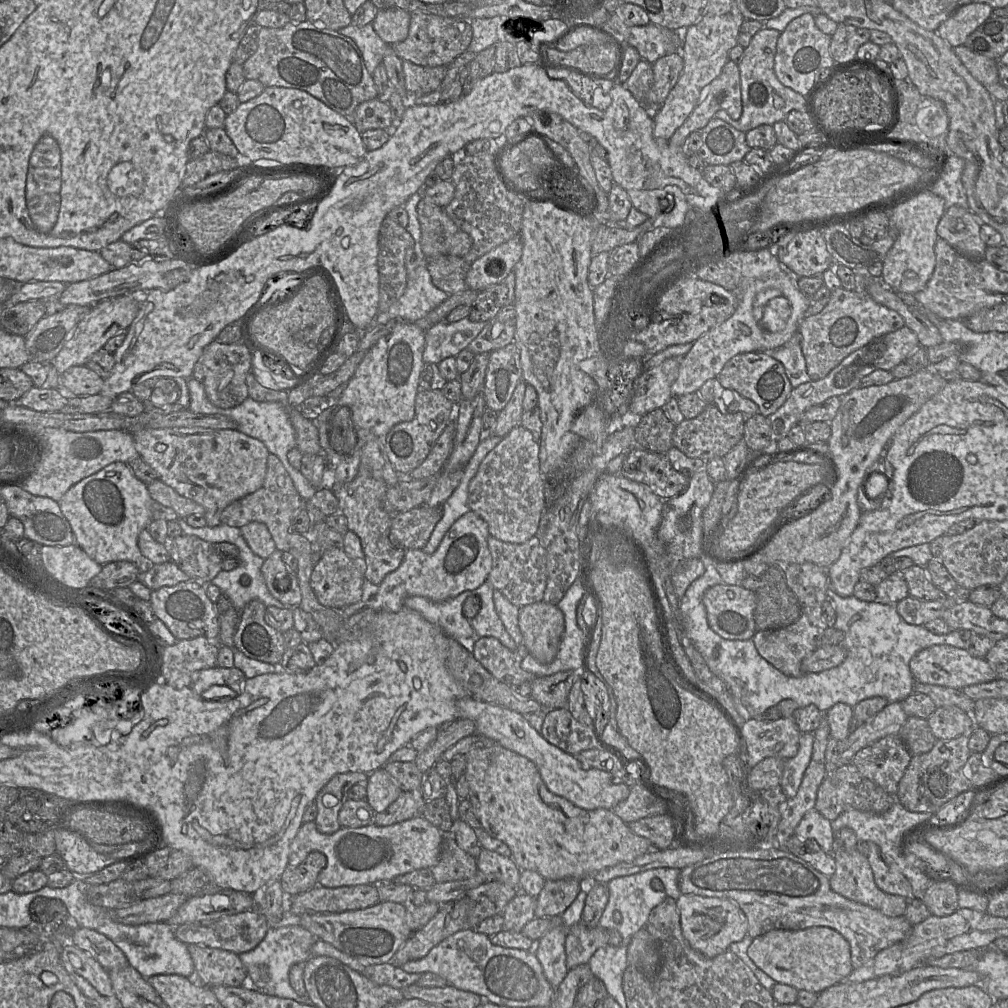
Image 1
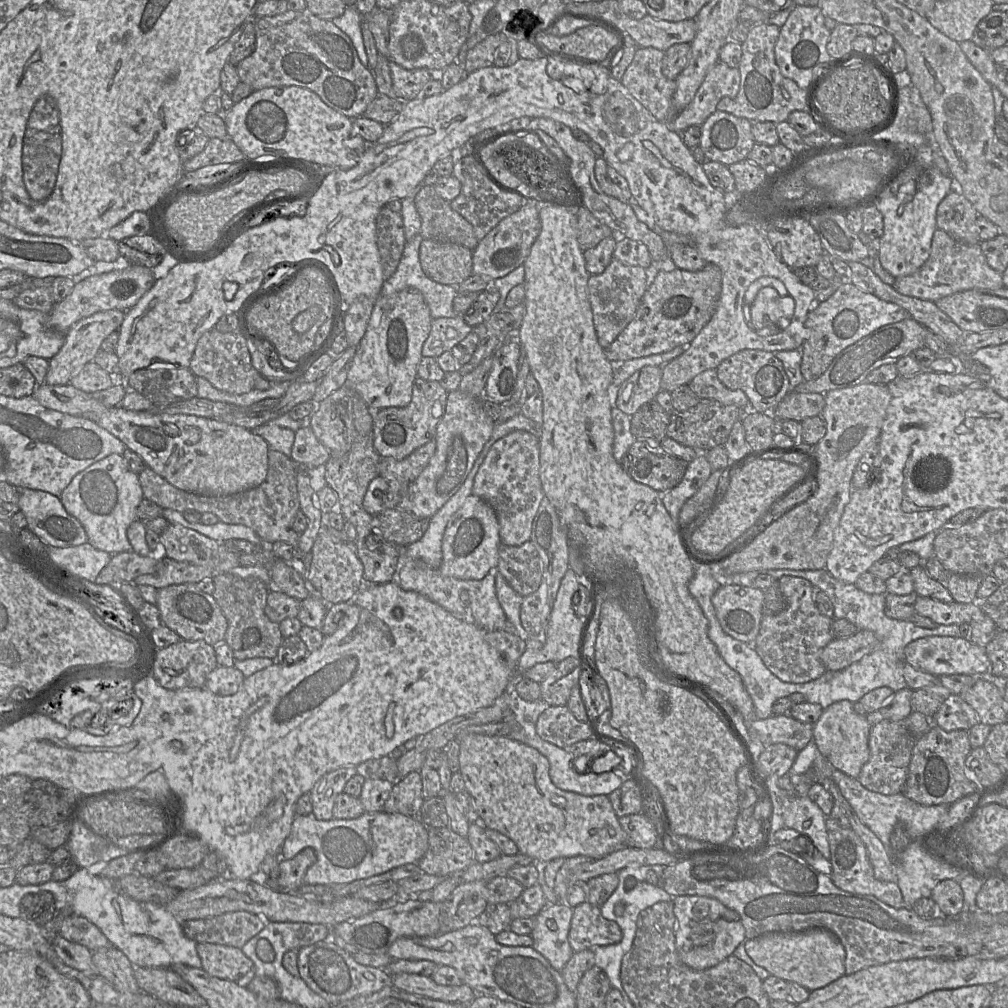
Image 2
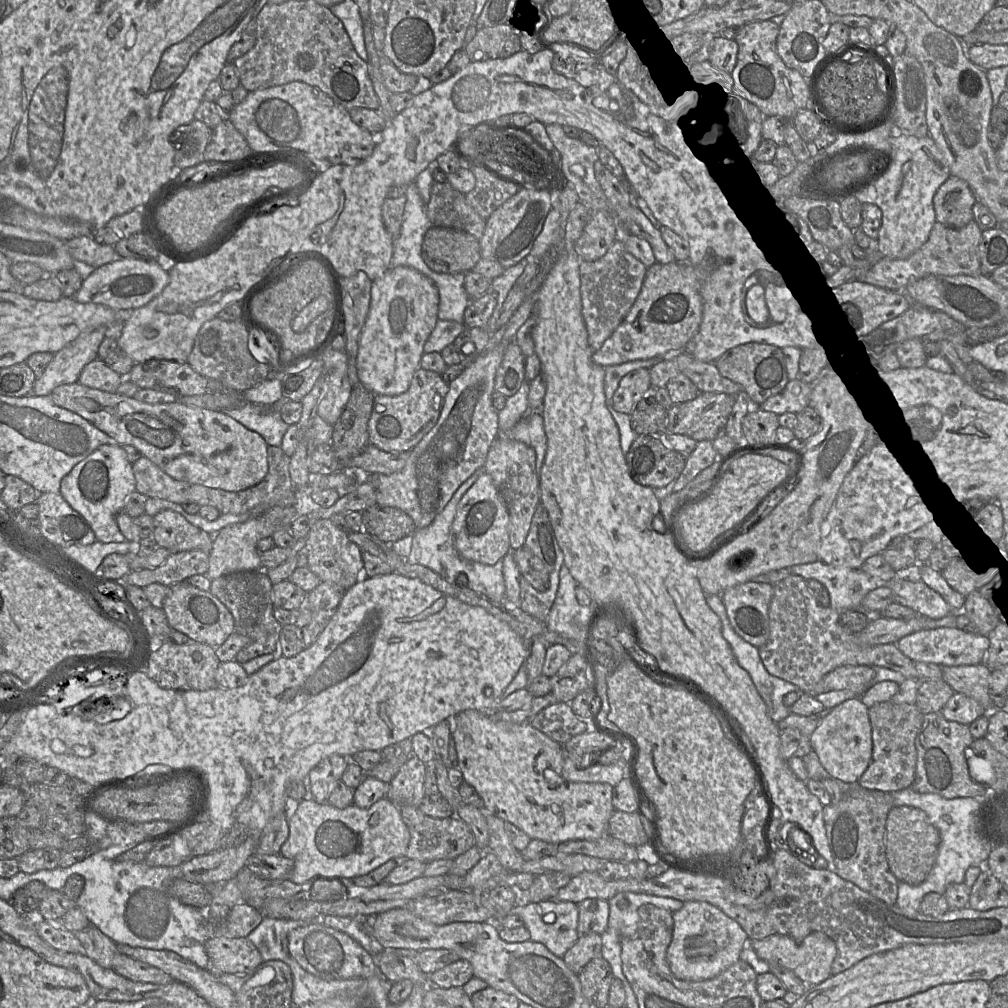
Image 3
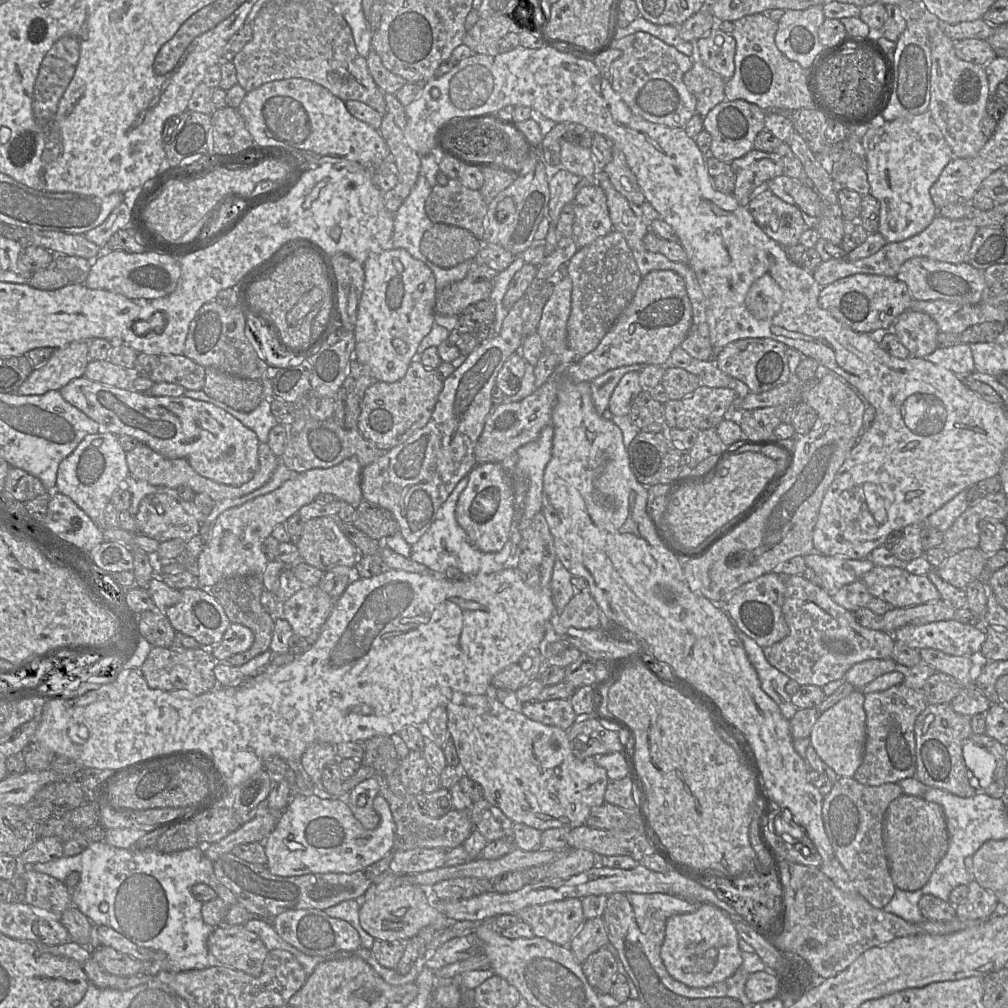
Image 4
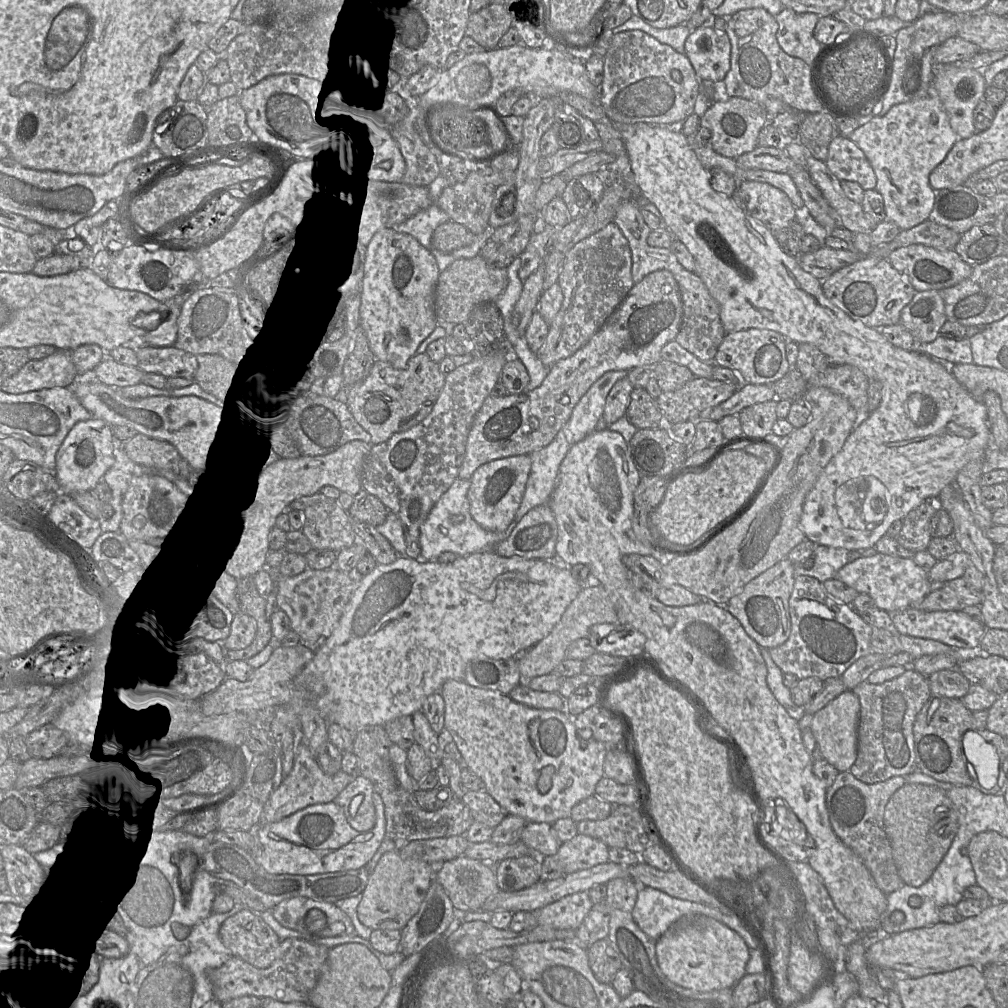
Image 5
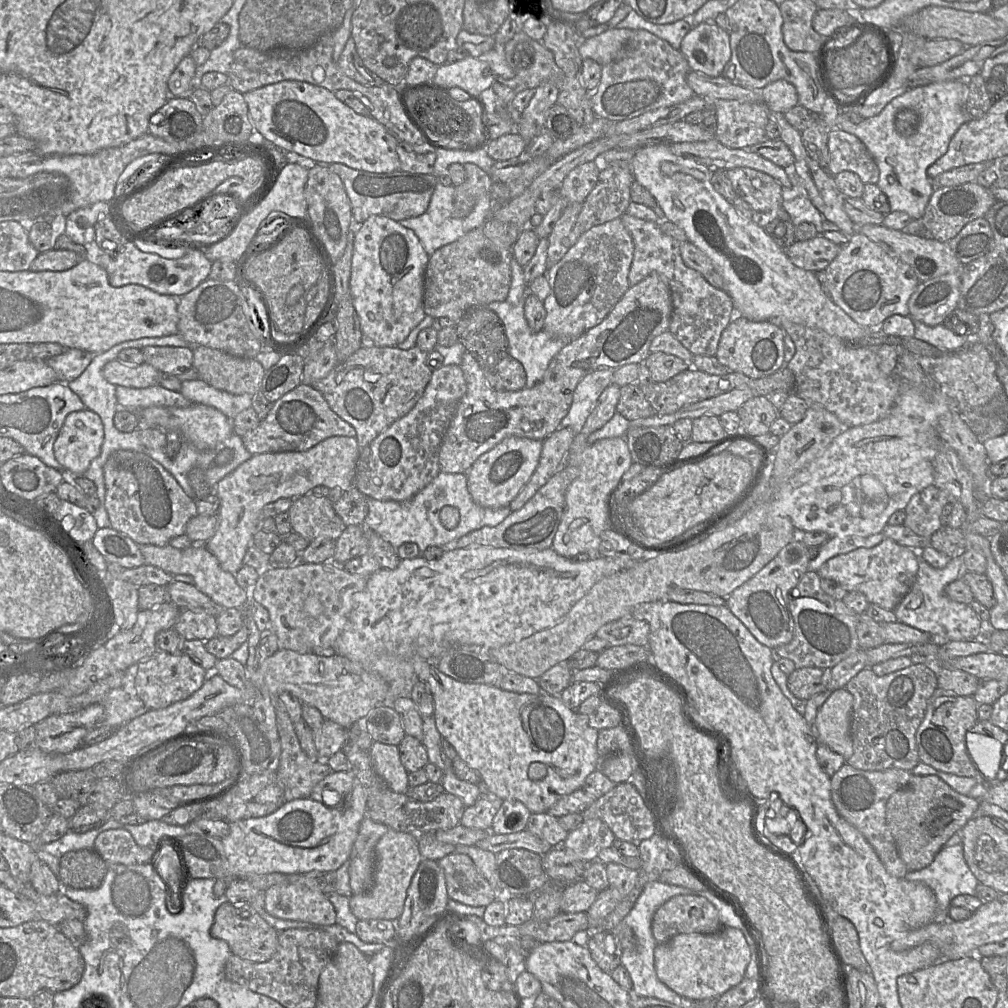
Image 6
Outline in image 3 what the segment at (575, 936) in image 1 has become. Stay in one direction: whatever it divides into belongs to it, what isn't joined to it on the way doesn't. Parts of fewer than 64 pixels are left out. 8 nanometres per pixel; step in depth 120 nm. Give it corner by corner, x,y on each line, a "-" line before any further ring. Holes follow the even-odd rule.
585,899
577,904
579,910
577,932
579,936
596,933
602,935
608,926
609,903
603,899

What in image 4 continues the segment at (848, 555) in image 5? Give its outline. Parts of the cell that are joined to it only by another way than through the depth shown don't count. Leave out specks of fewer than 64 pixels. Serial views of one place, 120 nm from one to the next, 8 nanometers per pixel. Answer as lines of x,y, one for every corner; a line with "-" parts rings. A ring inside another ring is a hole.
816,551
804,558
806,566
816,575
816,585
824,588
831,597
844,585
860,580
874,567
869,558
857,560
825,556

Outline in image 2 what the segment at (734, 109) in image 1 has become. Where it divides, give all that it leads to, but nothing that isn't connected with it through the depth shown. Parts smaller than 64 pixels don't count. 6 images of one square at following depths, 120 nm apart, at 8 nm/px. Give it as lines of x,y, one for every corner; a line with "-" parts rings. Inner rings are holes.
718,61
705,76
693,100
682,111
678,112
677,115
670,122
664,122
664,123
667,123
668,128
675,132
683,132
685,129
687,129
689,126
692,125
701,126
704,123
704,121
717,110
716,109
717,104
723,97
734,98
737,96
739,87
740,87
739,69
731,68
726,63

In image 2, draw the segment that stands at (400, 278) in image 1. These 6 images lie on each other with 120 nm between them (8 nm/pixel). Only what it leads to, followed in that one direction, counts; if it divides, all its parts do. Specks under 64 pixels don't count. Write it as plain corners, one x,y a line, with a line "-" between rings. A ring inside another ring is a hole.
384,206
376,219
376,236
386,281
395,273
406,244
402,214

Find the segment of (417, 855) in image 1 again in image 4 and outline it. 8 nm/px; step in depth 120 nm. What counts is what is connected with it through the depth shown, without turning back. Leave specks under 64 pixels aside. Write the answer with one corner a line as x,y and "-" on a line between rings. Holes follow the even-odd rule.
381,794
374,798
373,807
380,816
380,822
375,829
368,830
356,819
345,798
295,795
274,830
263,841
266,867
272,874
290,877
317,873
353,873
379,861
393,850
396,823
387,800

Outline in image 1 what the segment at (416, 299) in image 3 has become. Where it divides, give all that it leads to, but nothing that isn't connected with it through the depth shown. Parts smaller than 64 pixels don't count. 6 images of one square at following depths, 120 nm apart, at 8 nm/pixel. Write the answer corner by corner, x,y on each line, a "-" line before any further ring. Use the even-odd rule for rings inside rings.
398,322
390,334
379,339
366,353
354,375
347,382
338,404
334,405
334,407
338,406
338,409
344,406
351,410
353,420
351,429
357,437
357,443
359,442
361,449
374,436
386,437
393,426
414,418
415,398
419,391
419,377
424,363
422,354
425,348
425,333
426,331
415,323

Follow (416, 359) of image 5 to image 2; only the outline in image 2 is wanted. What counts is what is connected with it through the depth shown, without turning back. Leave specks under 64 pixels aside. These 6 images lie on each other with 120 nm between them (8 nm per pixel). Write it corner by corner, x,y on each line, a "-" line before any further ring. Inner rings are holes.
416,377
412,399
406,407
388,407
380,410
368,408
373,418
373,444
376,452
381,457
402,460
435,439
436,428
445,413
447,398
448,392
440,382

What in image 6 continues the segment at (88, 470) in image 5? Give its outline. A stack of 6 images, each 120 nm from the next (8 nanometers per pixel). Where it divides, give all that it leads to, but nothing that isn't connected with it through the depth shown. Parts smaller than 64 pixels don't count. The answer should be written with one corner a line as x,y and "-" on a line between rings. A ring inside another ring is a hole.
86,408
67,415
54,442
54,455
57,461
73,476
84,477
83,474
91,462
100,455
103,442
104,426
102,420
98,414

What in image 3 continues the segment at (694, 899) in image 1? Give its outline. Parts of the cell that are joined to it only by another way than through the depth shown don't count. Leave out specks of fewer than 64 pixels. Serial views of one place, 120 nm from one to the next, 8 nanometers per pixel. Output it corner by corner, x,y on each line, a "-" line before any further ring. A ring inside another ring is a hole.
685,902
672,917
673,933
666,959
672,974
679,980
700,982
715,978
740,960
742,949
750,941
735,920
707,902

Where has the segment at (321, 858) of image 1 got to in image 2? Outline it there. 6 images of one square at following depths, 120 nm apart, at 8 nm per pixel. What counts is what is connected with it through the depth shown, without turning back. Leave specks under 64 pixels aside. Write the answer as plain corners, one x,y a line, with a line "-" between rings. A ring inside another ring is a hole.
307,847
289,860
279,862
279,878
277,891
280,893
297,894
304,884
304,876
308,868
316,861
315,850

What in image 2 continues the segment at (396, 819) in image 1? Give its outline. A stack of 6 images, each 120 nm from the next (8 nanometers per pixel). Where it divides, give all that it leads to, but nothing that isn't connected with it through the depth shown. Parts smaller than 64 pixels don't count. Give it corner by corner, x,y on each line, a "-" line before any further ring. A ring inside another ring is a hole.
413,771
394,783
382,811
418,817
423,801
421,776

